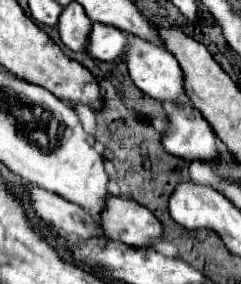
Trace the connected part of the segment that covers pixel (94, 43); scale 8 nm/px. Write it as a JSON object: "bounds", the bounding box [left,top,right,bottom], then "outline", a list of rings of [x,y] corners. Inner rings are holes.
{"bounds":[88,22,128,62],"outline":[[[94,22],[90,40],[88,40],[88,52],[102,62],[114,62],[120,54],[126,52],[128,38],[122,34],[122,30]]]}

